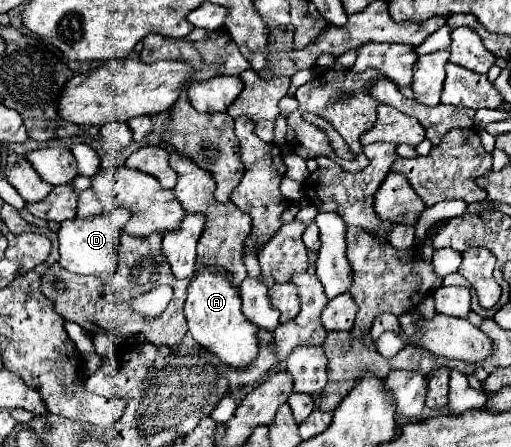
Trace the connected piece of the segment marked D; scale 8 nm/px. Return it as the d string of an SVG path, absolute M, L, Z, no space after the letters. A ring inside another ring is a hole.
M115 209L111 213L101 213L93 219L73 219L63 221L57 233L59 237L59 265L71 273L97 275L115 269L119 253L119 233L129 219L127 209Z

